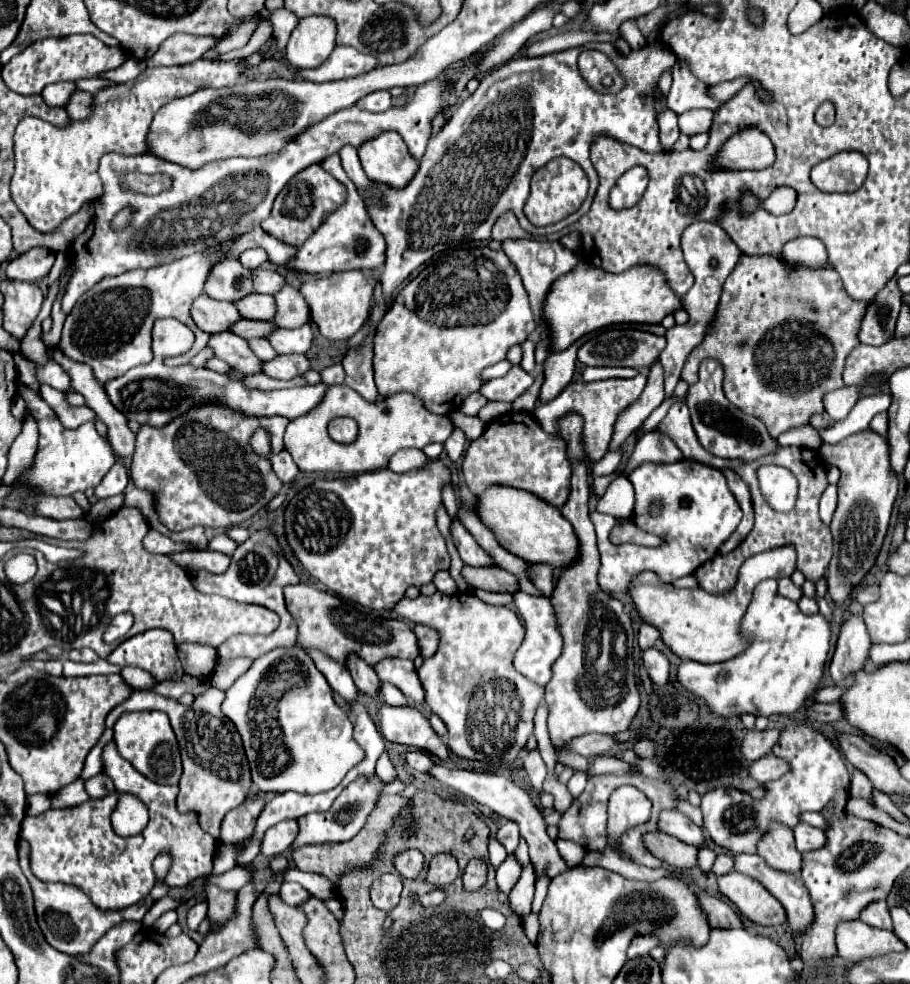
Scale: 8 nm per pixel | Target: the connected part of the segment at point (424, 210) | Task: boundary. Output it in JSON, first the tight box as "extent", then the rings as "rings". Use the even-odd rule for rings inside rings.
{"extent":[364,43,676,303],"rings":[[[586,43],[544,57],[512,57],[508,63],[484,73],[478,89],[452,111],[444,129],[430,139],[426,155],[410,183],[404,189],[394,189],[372,181],[372,185],[380,189],[380,197],[372,193],[364,197],[366,211],[388,245],[382,273],[384,303],[388,303],[394,289],[432,255],[446,251],[458,241],[490,239],[492,223],[508,209],[514,211],[522,229],[534,237],[556,233],[578,221],[590,209],[598,189],[598,173],[588,155],[590,145],[580,145],[580,137],[584,143],[590,143],[594,135],[608,133],[642,151],[660,153],[654,89],[662,73],[672,73],[674,63],[676,55],[672,55],[672,49],[664,43],[648,43],[628,55],[620,55],[614,43]],[[582,49],[606,53],[624,77],[626,87],[620,93],[594,91],[576,65]],[[554,157],[576,161],[590,179],[590,191],[580,211],[556,225],[536,227],[524,215],[528,183],[536,169]]]}

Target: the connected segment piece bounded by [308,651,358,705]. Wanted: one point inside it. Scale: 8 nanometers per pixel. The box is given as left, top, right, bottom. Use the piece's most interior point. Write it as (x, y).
(338, 677)

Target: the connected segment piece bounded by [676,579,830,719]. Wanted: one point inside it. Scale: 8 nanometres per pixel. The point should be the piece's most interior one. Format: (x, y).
(780, 669)

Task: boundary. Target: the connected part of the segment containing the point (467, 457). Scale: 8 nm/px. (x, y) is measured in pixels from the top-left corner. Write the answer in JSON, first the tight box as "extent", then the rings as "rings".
{"extent":[462,411,572,509],"rings":[[[510,411],[494,419],[482,437],[468,445],[462,461],[462,471],[474,495],[490,485],[514,485],[532,491],[558,509],[562,509],[570,495],[572,461],[568,459],[566,441],[552,439],[552,435],[540,431],[540,423],[532,413]]]}

